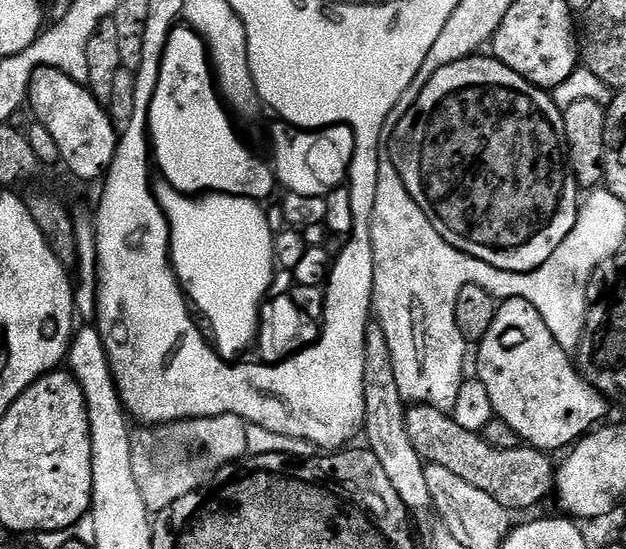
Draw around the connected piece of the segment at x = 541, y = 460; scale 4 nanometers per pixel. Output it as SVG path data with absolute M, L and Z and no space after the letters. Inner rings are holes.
M413 404L408 414L403 414L402 428L409 436L410 447L419 455L421 461L429 465L446 467L453 475L458 475L458 479L466 479L470 487L478 487L478 491L486 491L490 499L494 499L504 508L505 511L512 509L532 509L544 497L544 492L549 492L550 482L554 477L554 461L547 452L542 449L531 447L517 447L514 449L495 449L486 443L479 433L466 431L466 427L458 427L458 423L443 408L434 405Z

